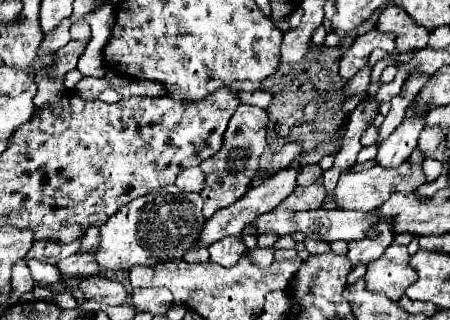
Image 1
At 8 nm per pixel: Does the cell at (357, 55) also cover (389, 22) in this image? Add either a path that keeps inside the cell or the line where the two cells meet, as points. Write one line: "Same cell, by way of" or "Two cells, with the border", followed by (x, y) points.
Two cells, with the border (376, 28), (379, 31), (382, 31), (383, 33), (392, 33), (396, 35), (396, 52)

